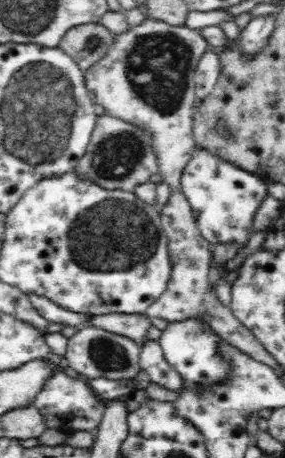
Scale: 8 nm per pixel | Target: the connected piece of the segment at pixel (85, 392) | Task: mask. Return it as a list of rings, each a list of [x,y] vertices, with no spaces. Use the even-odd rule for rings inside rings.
[[[56,368],[55,372],[44,382],[33,404],[44,417],[46,429],[55,428],[65,435],[71,436],[78,430],[95,432],[101,424],[106,408],[88,384],[77,378],[72,378]]]

